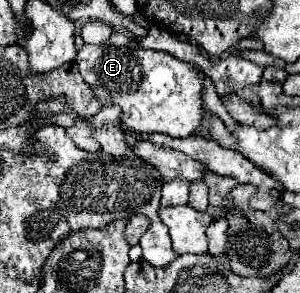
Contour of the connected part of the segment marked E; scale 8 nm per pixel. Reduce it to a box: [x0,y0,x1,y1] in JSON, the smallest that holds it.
[75,32,205,138]

